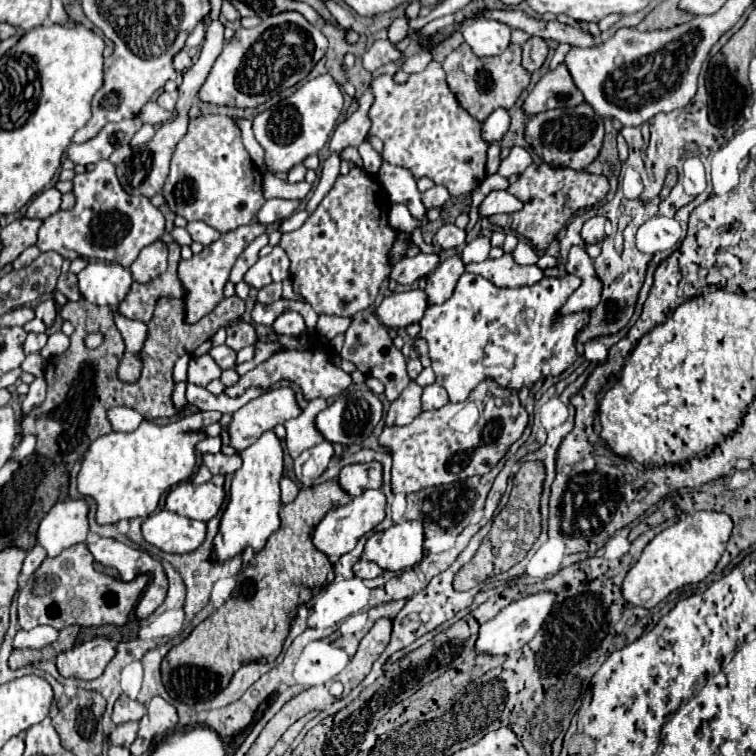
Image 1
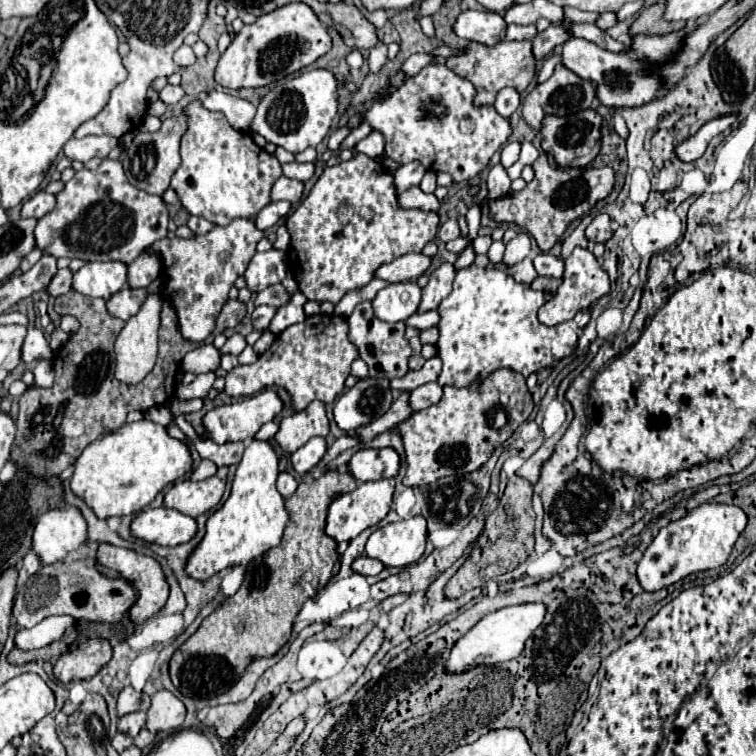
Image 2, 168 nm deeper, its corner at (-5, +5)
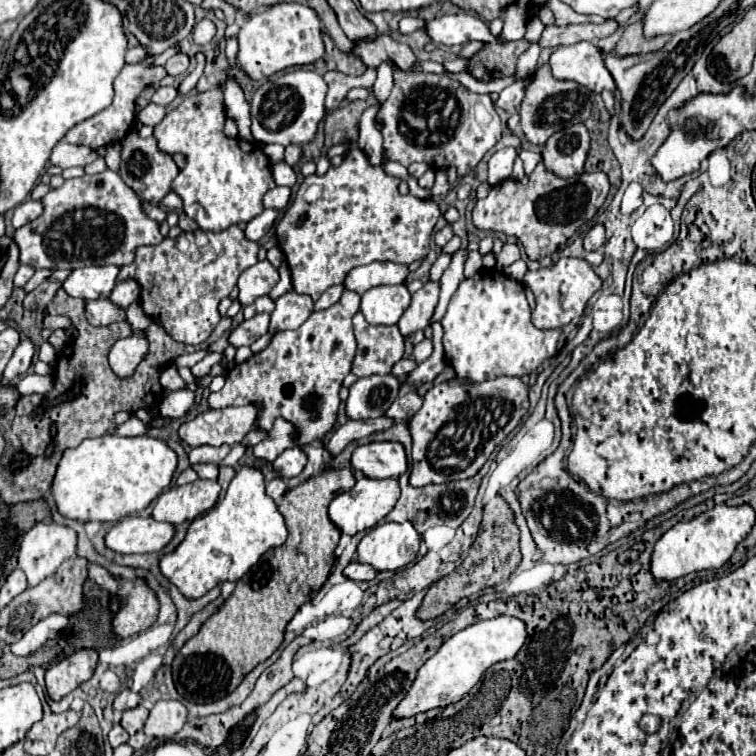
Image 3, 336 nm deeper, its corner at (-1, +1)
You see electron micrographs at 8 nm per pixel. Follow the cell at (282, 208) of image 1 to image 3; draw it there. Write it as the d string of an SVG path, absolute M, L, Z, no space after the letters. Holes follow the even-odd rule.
M265 209L261 215L253 217L249 223L247 223L247 229L245 229L245 235L247 239L251 241L259 241L275 223L279 211L277 209Z

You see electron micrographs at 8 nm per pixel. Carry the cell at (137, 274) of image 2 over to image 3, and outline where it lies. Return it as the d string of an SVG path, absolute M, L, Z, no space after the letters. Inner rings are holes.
M125 279L125 281L119 281L117 287L113 289L113 295L109 297L113 303L117 303L119 307L127 309L133 301L137 301L141 295L141 287L135 279Z

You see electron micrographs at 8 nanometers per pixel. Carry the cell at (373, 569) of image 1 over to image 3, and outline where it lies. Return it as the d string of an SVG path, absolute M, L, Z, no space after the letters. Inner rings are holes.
M351 561L347 567L345 567L345 577L353 579L353 581L371 581L375 579L377 571L371 567L371 565L363 565L359 561Z

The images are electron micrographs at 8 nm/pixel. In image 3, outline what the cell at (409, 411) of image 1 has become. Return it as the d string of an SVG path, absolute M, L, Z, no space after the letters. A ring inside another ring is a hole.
M385 415L379 417L379 419L367 419L367 421L361 421L361 423L353 423L353 421L349 419L345 425L341 425L341 427L333 433L331 441L327 441L325 447L329 447L331 455L335 457L335 455L339 455L351 441L363 439L363 437L367 437L367 435L371 435L371 433L385 431L385 429L389 429L393 423L395 423L395 421L389 419L389 417L385 417Z

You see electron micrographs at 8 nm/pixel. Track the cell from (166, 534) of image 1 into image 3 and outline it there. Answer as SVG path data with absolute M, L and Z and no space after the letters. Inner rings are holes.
M133 515L121 519L115 527L111 527L111 531L105 537L105 545L117 553L153 553L153 551L161 551L173 537L175 537L175 525L155 521L153 517Z

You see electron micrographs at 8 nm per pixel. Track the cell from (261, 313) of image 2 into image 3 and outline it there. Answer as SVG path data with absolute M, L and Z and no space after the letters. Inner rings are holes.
M257 313L255 317L245 319L239 327L233 329L233 333L229 335L229 343L235 347L251 345L255 339L267 333L267 325L269 325L269 313Z

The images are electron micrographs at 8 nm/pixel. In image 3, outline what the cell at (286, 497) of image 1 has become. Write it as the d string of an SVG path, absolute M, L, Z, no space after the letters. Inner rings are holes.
M273 479L273 481L267 483L267 495L273 497L275 503L281 503L285 491L287 491L287 483L285 483L285 479Z

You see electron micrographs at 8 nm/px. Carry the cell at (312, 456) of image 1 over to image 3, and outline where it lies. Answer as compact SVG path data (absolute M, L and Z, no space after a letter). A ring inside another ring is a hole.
M293 447L289 451L283 451L275 461L273 461L273 469L285 477L285 479L291 479L291 477L297 477L303 467L307 463L307 455L301 447Z

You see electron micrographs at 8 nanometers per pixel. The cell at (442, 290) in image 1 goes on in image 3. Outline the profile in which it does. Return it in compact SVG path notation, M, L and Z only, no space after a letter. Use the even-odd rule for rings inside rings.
M427 281L417 293L413 293L411 305L407 307L405 315L397 323L403 337L411 335L413 331L425 329L429 325L429 319L433 315L437 299L439 299L439 289L441 289L439 281Z

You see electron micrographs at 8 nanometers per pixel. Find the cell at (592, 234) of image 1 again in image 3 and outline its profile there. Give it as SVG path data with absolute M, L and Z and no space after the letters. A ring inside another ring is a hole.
M597 223L597 225L585 235L585 249L587 249L587 251L595 251L595 249L603 247L603 243L605 243L605 227Z

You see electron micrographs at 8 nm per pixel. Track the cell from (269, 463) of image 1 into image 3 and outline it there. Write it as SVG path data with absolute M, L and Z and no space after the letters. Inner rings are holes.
M243 465L233 477L223 501L189 525L183 543L171 555L163 555L159 567L187 599L197 599L223 581L237 581L243 577L265 551L283 545L285 539L287 529L283 515L265 493L263 473Z

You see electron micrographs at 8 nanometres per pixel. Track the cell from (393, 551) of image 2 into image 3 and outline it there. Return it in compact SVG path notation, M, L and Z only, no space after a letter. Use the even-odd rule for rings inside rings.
M379 523L357 547L359 563L367 563L377 571L395 571L409 565L419 551L421 535L413 523Z

